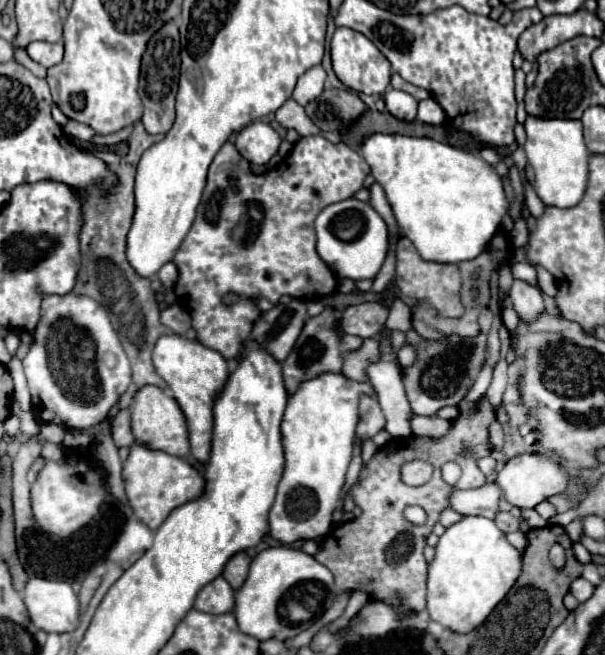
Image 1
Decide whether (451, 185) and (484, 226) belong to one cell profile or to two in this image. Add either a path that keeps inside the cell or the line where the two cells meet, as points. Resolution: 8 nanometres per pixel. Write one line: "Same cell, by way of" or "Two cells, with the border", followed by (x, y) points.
Same cell, by way of (476, 210)

